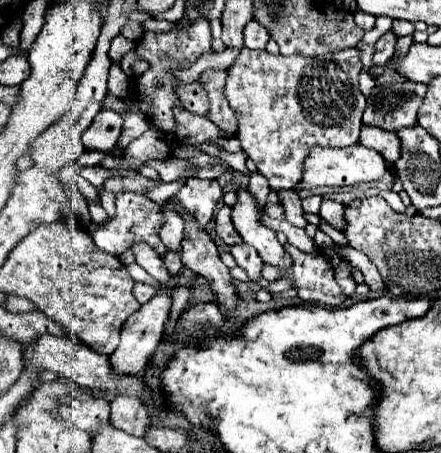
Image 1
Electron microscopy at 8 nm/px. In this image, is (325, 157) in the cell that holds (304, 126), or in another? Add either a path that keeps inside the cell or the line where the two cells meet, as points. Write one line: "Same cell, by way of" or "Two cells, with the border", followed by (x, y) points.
Two cells, with the border (296, 190), (303, 175), (304, 159), (308, 158), (314, 147), (346, 148), (347, 146), (354, 146), (359, 143)

